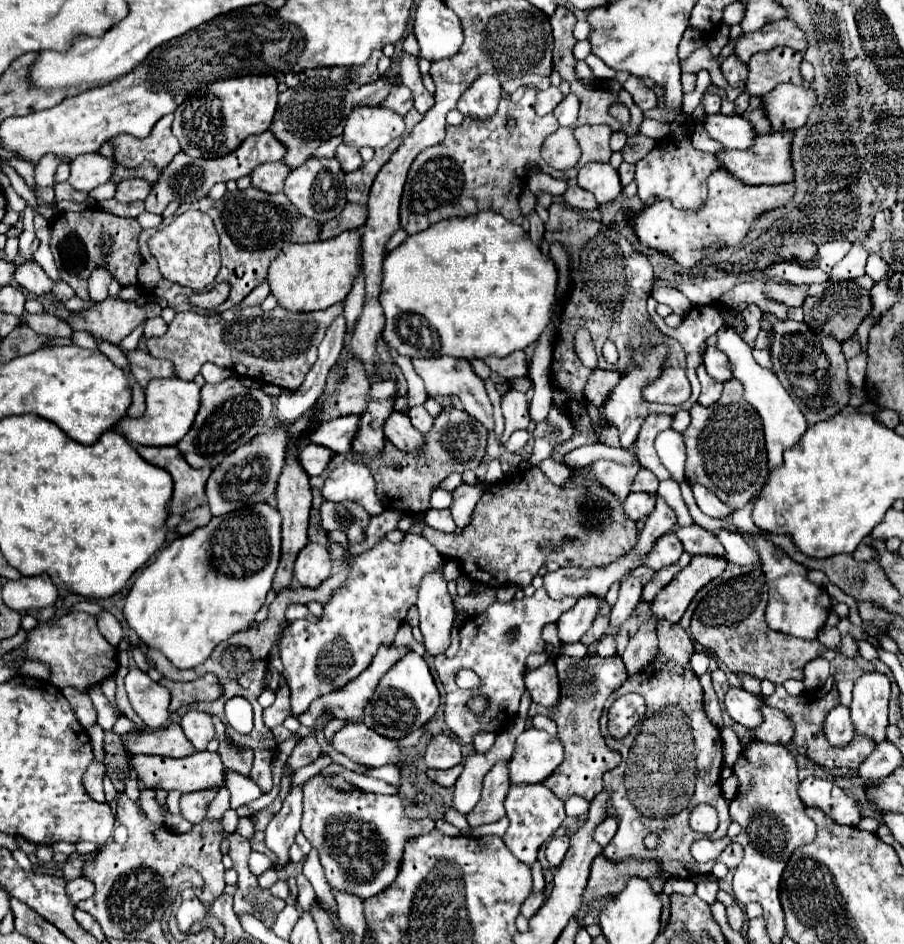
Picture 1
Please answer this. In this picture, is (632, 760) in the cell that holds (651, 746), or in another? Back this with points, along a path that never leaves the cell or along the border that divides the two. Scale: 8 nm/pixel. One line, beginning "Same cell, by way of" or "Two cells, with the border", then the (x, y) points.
Same cell, by way of (641, 756)

